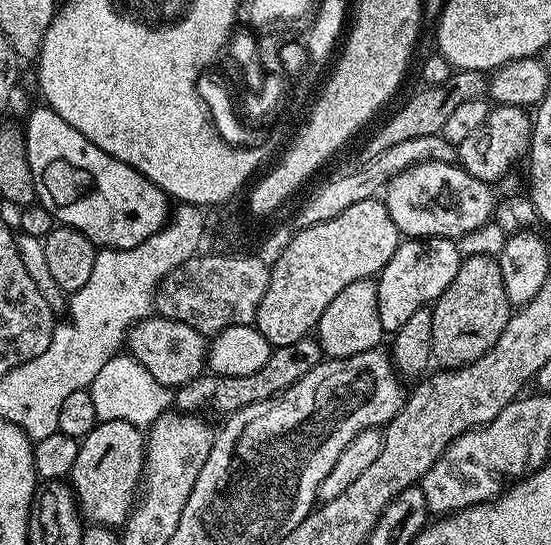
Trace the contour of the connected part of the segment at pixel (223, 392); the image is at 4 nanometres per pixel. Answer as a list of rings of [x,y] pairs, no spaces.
[[[315,337],[293,341],[293,345],[281,345],[274,348],[269,361],[265,361],[265,365],[261,365],[261,369],[257,369],[257,373],[249,373],[249,377],[225,377],[224,375],[204,373],[198,375],[193,381],[174,388],[174,410],[185,415],[200,414],[204,417],[232,415],[241,409],[245,409],[245,405],[265,401],[277,393],[289,389],[289,385],[301,381],[301,377],[305,377],[305,373],[309,373],[309,369],[313,369],[316,365],[322,363],[324,358],[321,345],[318,338]]]

